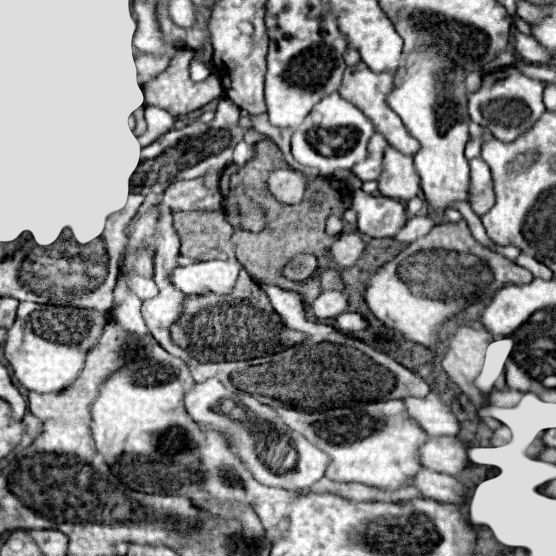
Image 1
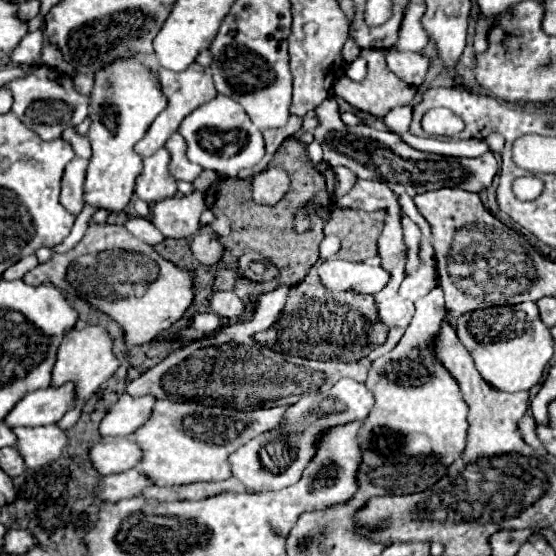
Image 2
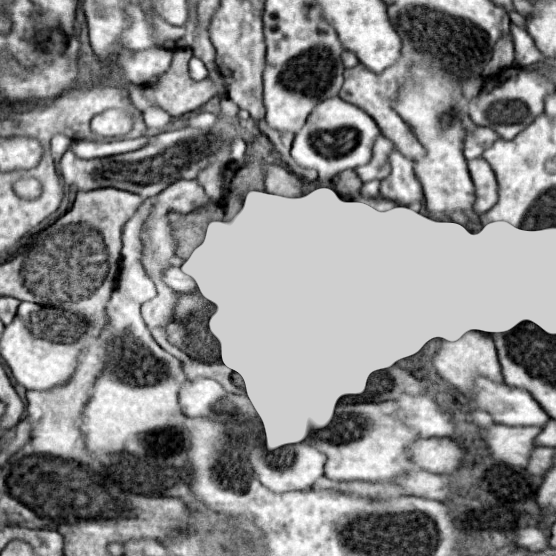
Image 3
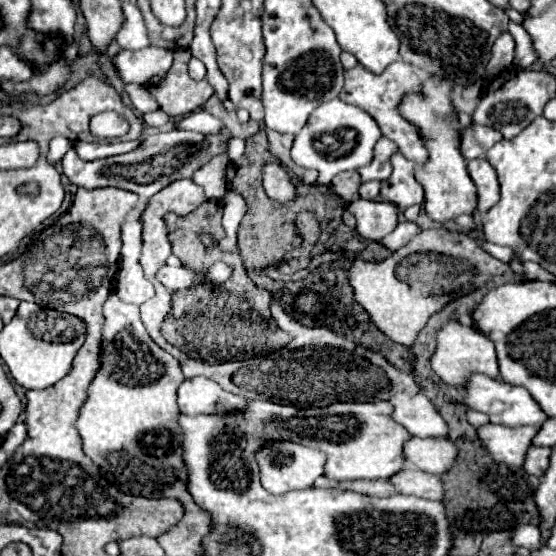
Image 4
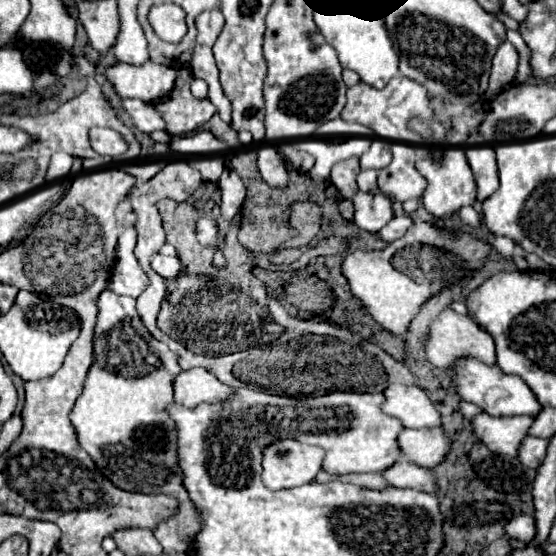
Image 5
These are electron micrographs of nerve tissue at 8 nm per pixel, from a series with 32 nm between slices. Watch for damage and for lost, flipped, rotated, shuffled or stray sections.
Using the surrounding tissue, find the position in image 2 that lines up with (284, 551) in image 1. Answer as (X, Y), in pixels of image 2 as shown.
(271, 551)

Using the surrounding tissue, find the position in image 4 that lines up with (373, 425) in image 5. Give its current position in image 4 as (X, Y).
(374, 433)

